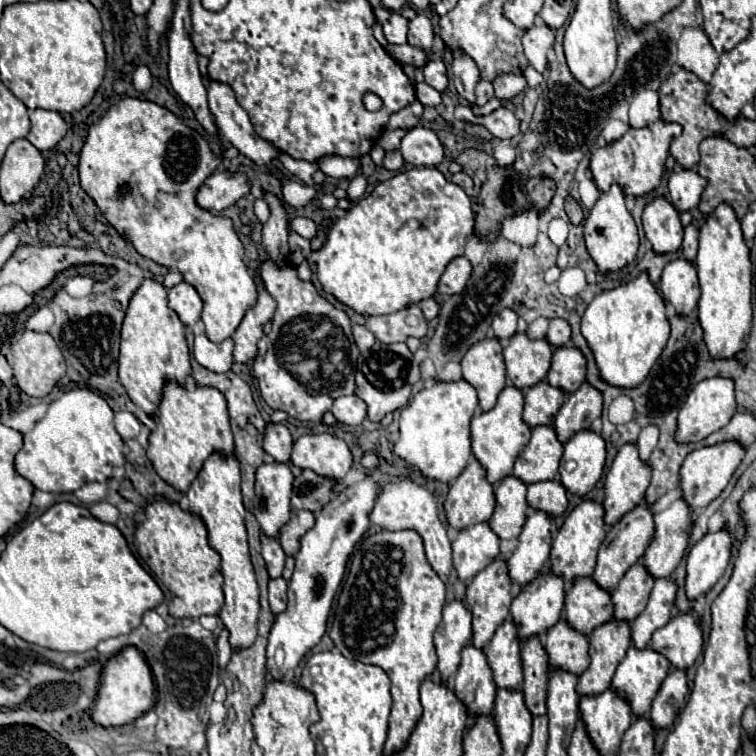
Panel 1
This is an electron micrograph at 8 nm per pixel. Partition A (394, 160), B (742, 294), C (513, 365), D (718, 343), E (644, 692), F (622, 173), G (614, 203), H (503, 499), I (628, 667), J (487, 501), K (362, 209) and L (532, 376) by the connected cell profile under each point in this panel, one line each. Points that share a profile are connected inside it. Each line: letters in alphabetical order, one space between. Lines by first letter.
A
B D
C L
E I
F
G
H
J
K

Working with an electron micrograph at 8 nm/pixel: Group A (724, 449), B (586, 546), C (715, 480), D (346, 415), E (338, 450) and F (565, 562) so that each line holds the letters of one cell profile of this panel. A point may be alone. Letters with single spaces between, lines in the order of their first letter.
A C
B F
D
E

